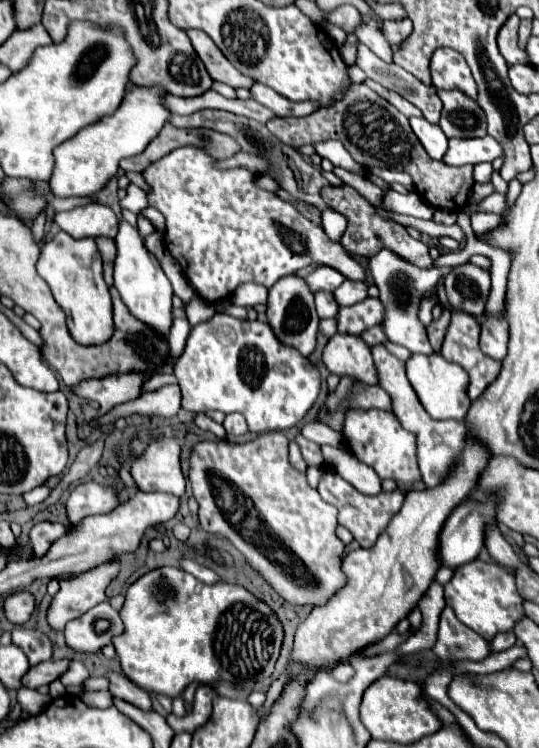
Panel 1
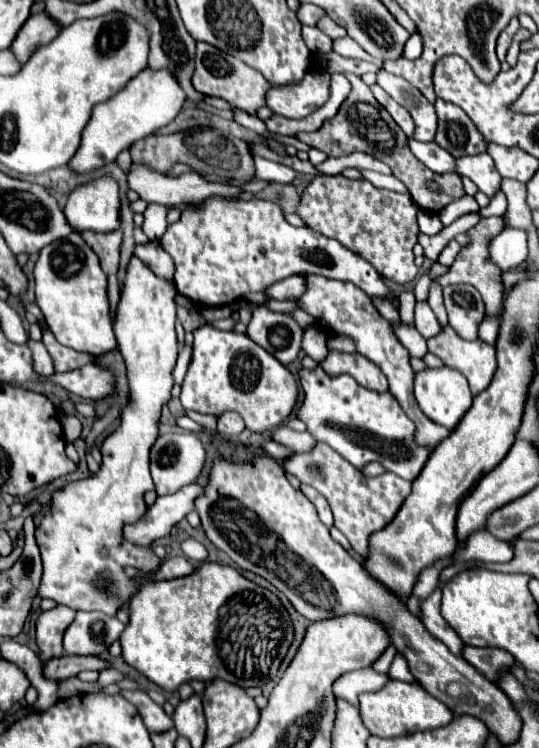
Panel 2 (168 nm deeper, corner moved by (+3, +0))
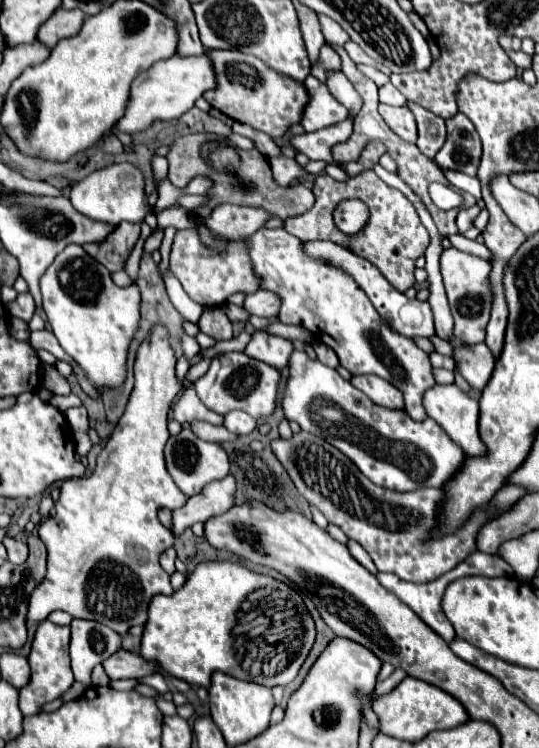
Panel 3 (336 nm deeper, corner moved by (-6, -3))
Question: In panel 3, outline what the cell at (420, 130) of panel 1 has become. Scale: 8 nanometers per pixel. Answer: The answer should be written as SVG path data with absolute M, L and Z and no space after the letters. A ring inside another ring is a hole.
M443 171L445 177L449 179L449 183L455 187L455 189L461 189L461 191L467 191L471 193L475 199L481 199L481 187L479 187L479 179L477 177L469 177L469 175L463 175L459 171Z

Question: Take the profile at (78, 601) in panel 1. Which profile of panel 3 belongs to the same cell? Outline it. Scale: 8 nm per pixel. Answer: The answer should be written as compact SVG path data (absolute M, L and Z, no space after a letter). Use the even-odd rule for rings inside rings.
M43 621L43 625L37 627L35 639L31 643L31 653L27 657L31 667L31 681L19 689L19 709L25 717L41 713L41 707L45 703L61 697L73 685L75 679L69 667L69 653L67 653L69 635L71 635L69 627L59 627L53 625L51 621Z

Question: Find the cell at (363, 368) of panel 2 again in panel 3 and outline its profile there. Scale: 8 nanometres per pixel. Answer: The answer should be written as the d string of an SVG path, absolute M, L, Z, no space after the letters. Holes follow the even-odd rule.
M359 375L351 379L353 387L363 391L373 403L387 409L403 409L403 395L397 387L375 375Z

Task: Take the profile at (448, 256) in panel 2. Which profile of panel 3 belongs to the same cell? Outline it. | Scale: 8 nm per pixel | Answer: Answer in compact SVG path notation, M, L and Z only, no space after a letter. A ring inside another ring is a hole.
M453 247L441 253L441 275L443 275L451 315L455 319L455 337L467 345L477 345L483 343L485 339L485 327L493 305L489 273L491 273L491 263L485 259L479 259L475 255L463 253Z

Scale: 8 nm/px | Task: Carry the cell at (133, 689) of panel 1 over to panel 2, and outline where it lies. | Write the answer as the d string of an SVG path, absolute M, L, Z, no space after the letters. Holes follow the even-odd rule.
M134 690L134 692L120 692L120 694L138 708L148 732L164 732L174 726L172 718L162 710L162 706L152 702L152 698L146 692Z

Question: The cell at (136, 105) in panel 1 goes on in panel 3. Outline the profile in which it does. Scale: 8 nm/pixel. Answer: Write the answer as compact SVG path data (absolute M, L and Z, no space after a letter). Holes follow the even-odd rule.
M175 53L173 57L157 61L155 65L151 65L151 69L135 77L131 85L131 99L129 99L127 111L123 119L117 123L117 127L125 133L137 133L147 129L157 119L163 119L163 121L177 119L185 111L189 111L205 91L211 91L215 87L217 87L215 71L207 53L199 57L183 57Z

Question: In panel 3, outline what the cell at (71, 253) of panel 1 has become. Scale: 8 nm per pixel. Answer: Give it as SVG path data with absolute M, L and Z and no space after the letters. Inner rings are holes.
M67 245L53 261L53 265L43 273L41 281L41 295L43 295L43 309L47 313L47 321L51 331L55 333L59 345L77 361L77 365L85 371L85 375L93 381L97 389L117 389L125 383L127 377L127 353L129 345L139 329L139 287L117 287L111 281L109 271L91 259L81 245Z

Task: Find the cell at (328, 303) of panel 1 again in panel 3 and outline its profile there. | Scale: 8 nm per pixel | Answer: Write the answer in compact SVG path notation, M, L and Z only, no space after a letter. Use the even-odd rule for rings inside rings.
M223 305L221 309L225 311L225 315L231 321L247 321L249 319L249 313L243 307L239 307L239 305Z

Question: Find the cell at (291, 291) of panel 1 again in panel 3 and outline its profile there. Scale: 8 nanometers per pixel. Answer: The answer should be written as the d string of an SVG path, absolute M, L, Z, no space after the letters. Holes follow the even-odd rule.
M255 333L249 345L245 347L245 353L257 361L263 361L275 369L287 367L289 355L293 351L293 345L289 339L273 337L267 333Z

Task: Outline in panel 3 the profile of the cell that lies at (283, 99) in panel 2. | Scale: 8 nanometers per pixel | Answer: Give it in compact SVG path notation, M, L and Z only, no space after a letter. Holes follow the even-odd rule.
M309 75L305 87L309 91L309 103L301 121L305 131L313 133L346 119L348 111L333 98L326 84L319 83L315 77Z

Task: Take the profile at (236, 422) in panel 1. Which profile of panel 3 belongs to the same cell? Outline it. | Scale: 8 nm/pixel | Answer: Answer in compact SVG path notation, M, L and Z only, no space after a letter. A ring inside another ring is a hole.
M231 411L225 415L225 427L235 435L249 435L257 427L257 423L243 411Z

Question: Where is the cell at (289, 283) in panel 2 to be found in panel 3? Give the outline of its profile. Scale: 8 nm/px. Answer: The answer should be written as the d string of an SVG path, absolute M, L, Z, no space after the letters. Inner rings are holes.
M257 291L257 293L245 295L243 309L255 317L275 317L279 311L279 299L275 293Z

